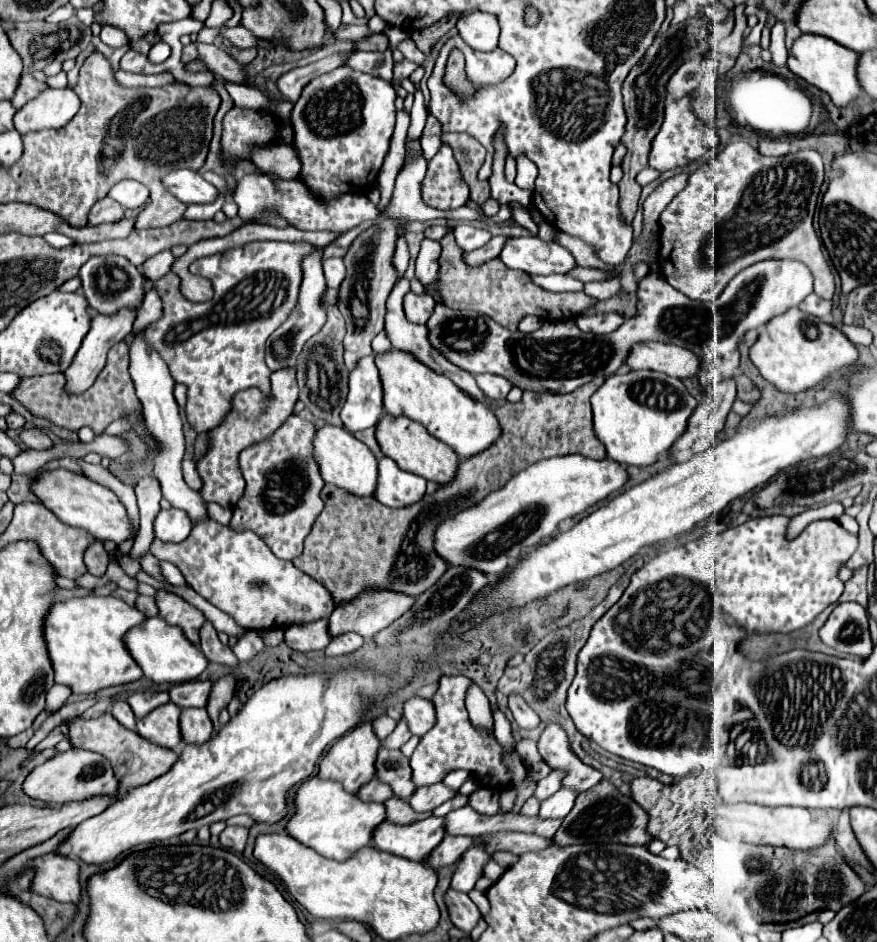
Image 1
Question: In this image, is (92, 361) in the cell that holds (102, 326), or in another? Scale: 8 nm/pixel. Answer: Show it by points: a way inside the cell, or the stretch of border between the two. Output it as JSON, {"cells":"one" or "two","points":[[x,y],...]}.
{"cells":"one","points":[[92,343]]}

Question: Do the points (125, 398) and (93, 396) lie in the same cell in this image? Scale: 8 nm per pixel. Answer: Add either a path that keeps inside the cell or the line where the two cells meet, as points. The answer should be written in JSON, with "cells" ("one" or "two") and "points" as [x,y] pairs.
{"cells":"one","points":[[109,400]]}

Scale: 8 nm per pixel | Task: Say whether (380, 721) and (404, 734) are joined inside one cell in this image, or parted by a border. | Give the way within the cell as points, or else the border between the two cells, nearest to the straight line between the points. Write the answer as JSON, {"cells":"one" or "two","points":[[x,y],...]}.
{"cells":"two","points":[[382,741],[397,727],[397,721]]}

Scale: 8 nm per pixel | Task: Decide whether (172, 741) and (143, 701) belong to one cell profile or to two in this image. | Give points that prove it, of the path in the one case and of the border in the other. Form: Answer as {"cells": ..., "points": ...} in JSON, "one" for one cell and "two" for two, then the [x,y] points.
{"cells":"two","points":[[138,719],[147,716],[150,711],[155,710],[159,706],[164,706],[170,701]]}

